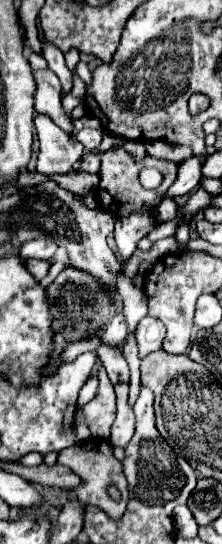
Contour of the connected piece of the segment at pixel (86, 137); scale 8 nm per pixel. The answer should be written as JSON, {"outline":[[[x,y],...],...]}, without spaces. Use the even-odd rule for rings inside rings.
{"outline":[[[84,128],[76,134],[78,142],[84,144],[86,150],[98,150],[100,142],[102,142],[102,130],[92,130],[92,128]]]}

